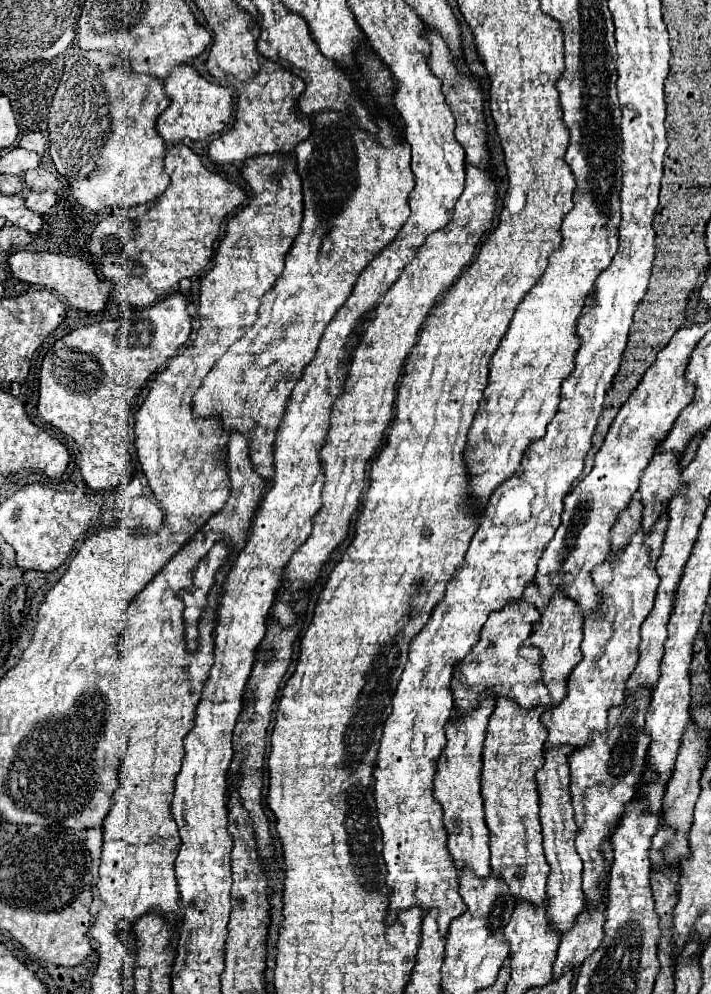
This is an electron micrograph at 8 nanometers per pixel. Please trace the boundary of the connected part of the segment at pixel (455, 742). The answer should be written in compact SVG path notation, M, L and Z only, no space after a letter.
M487 696L477 712L463 720L449 720L447 746L439 756L435 776L435 800L443 806L443 822L449 832L449 852L457 870L471 868L477 876L489 876L489 828L485 828L483 804L481 804L481 768L483 768L483 740L487 734L487 722L495 708L495 700Z

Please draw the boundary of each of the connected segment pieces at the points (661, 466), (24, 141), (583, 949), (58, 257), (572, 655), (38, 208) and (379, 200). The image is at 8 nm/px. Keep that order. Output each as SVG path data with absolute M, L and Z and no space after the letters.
M655 452L653 456L651 456L651 462L649 462L649 466L645 468L645 472L643 472L643 478L641 478L641 488L639 488L639 492L641 492L641 502L645 504L645 508L643 508L643 530L645 532L649 532L649 528L659 520L659 516L667 510L667 504L669 504L669 500L671 500L671 496L675 494L675 492L679 492L681 490L681 466L679 466L679 458L677 458L677 454L661 454L661 452Z
M31 131L19 140L19 146L21 146L21 148L25 148L25 150L33 150L33 152L37 152L39 156L43 156L43 152L45 152L45 150L47 150L47 146L49 146L47 132L45 132L45 138L43 138L43 134L41 134L41 132Z
M607 878L605 884L601 884L601 892L601 912L593 912L593 916L589 916L589 912L583 910L581 916L577 916L577 924L569 932L565 932L565 936L561 936L557 960L553 964L553 978L559 978L567 964L571 964L573 968L581 966L583 960L593 954L601 944L607 906Z
M15 252L9 258L9 268L17 280L23 280L27 284L41 286L45 290L61 294L71 306L85 310L85 312L99 312L111 293L113 284L107 280L101 280L95 272L95 266L89 260L83 260L79 256L65 256L65 254L51 254L51 252Z
M557 592L545 614L541 616L541 620L533 626L533 634L525 640L527 646L535 646L541 650L543 654L543 676L545 676L545 684L551 692L551 700L561 700L567 692L567 678L571 674L571 670L581 662L581 638L583 638L583 618L577 612L577 604L573 600L569 600L565 594Z
M29 192L25 196L25 204L29 210L45 216L45 212L55 204L55 194L53 192Z
M369 104L369 108L379 126L377 134L365 132L353 120L335 120L333 110L313 116L311 136L295 148L297 172L303 180L305 196L301 234L295 238L295 244L285 258L285 268L279 280L263 296L253 328L217 360L191 400L197 418L219 418L227 432L235 430L247 436L251 464L265 482L273 480L273 442L287 400L293 386L299 382L303 368L313 360L323 330L347 302L361 270L397 236L411 214L409 192L415 188L415 176L409 166L411 146L393 136L393 124L389 124L375 106Z

